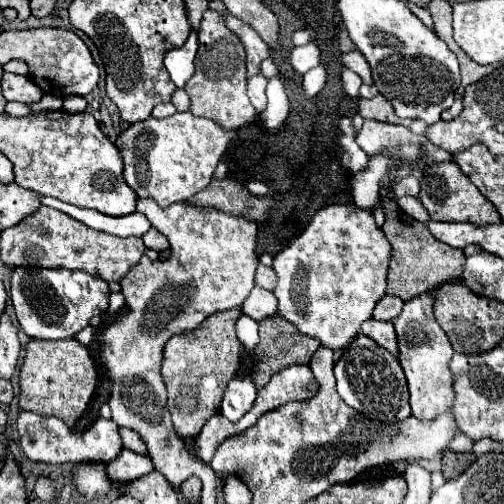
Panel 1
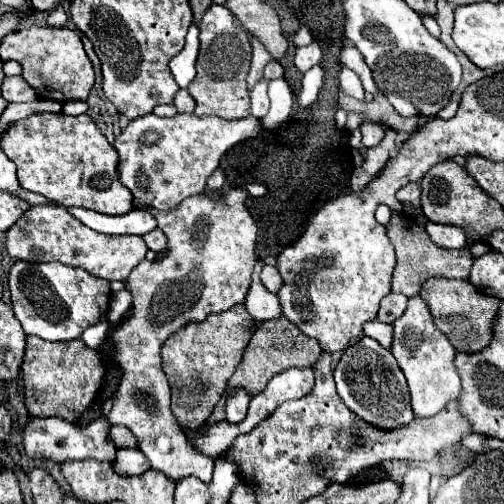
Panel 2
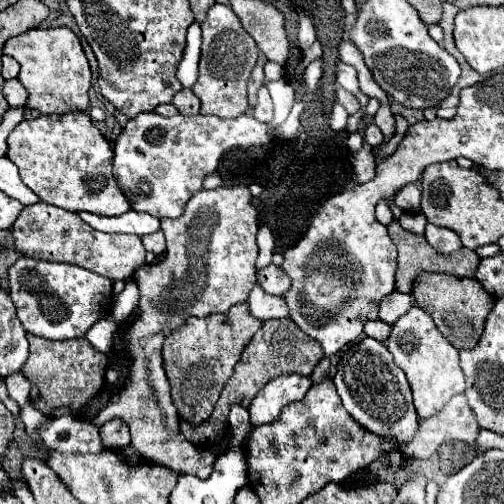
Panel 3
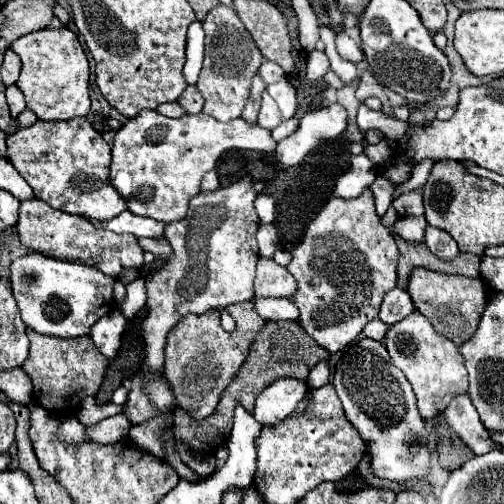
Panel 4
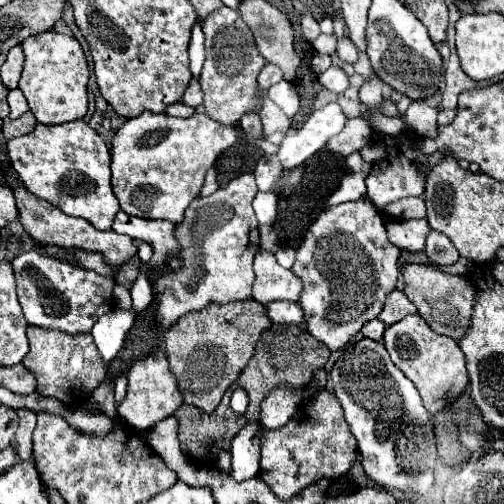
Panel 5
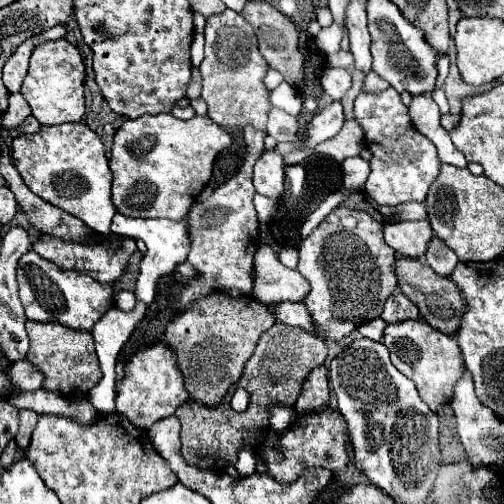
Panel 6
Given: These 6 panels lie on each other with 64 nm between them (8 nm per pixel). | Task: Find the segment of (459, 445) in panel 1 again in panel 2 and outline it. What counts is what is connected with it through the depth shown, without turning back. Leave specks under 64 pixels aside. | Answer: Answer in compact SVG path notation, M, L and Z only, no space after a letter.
M468 434L468 436L464 436L464 440L460 440L460 444L464 446L464 448L468 448L468 450L475 452L477 454L484 452L484 443L487 437L481 434Z

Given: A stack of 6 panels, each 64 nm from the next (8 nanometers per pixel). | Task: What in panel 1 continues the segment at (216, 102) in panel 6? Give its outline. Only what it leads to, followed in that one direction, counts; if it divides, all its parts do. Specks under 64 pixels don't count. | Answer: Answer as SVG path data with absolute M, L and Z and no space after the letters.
M210 8L204 14L198 30L198 44L198 54L194 60L196 72L184 86L190 96L190 112L216 120L224 130L238 130L240 126L254 122L258 112L246 96L246 54L240 40L226 28L220 12Z

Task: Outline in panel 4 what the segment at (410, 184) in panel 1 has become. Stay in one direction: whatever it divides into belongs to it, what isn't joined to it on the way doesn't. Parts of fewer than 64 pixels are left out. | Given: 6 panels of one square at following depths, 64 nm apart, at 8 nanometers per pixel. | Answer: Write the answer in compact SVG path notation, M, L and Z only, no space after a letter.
M418 190L404 193L392 202L392 206L399 216L422 216L424 206L422 206L422 194Z

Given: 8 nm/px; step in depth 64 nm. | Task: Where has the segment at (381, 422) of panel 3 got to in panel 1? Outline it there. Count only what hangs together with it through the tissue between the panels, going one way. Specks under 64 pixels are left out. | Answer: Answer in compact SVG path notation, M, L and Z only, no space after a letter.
M358 334L356 340L342 352L340 360L334 364L334 376L336 376L338 396L348 406L366 414L368 418L380 422L398 422L410 416L406 376L402 372L398 358L392 356L388 350L380 348L368 336Z

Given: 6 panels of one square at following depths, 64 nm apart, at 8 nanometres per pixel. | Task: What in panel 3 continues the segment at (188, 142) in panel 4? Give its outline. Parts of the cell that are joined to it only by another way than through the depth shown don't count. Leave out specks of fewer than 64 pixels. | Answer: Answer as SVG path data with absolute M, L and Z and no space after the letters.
M142 112L136 118L128 120L124 130L118 134L114 142L114 176L128 196L130 204L138 212L148 212L156 218L176 218L184 212L184 204L188 198L202 190L202 180L206 174L214 172L220 156L230 148L250 148L250 146L266 146L270 142L270 128L264 122L258 122L254 116L238 116L232 120L216 118L216 116L184 116L176 114L172 118L158 116L156 112Z

